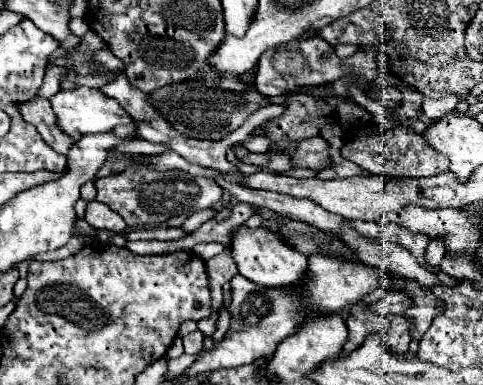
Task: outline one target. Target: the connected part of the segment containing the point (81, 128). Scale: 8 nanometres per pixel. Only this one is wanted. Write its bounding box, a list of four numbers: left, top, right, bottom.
[51,88,133,140]

